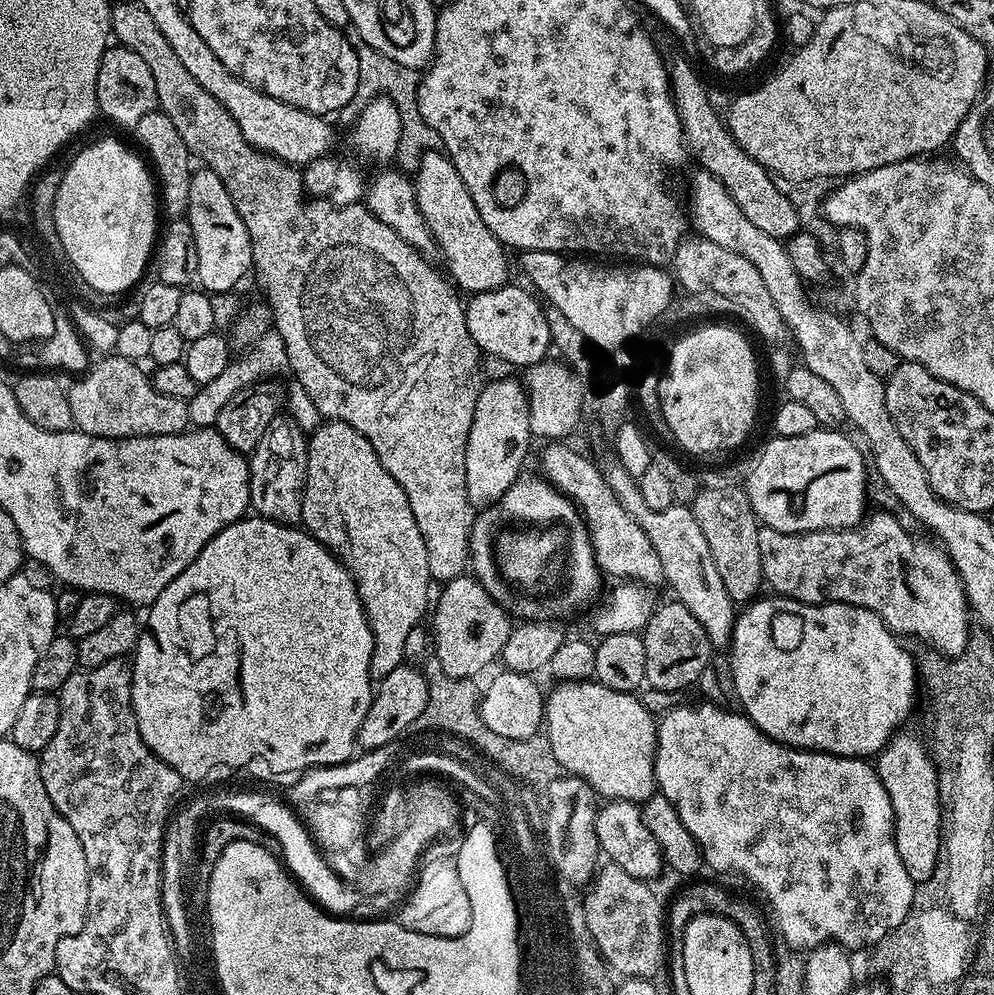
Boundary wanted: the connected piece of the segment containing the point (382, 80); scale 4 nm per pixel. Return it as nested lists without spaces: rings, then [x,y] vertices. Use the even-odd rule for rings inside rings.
[[[362,43],[355,45],[358,54],[358,62],[360,63],[360,85],[354,94],[354,98],[345,108],[339,109],[338,116],[345,120],[348,126],[356,123],[360,112],[373,98],[383,94],[388,96],[394,102],[394,106],[398,106],[398,114],[402,122],[402,134],[400,135],[400,152],[403,155],[419,157],[425,150],[436,150],[440,148],[440,139],[438,134],[434,134],[434,130],[430,126],[426,126],[426,122],[422,118],[422,114],[418,110],[418,102],[416,101],[416,85],[418,76],[413,69],[400,65],[398,61],[386,58],[382,54],[378,54],[378,50],[374,50],[370,46]]]

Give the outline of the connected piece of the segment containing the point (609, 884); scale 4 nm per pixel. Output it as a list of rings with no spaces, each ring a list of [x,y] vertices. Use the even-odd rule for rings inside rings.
[[[608,862],[597,871],[591,881],[592,889],[582,896],[582,907],[586,926],[596,945],[600,957],[613,973],[621,972],[624,978],[652,978],[660,971],[660,963],[664,960],[664,940],[666,941],[666,908],[660,905],[660,900],[651,892],[649,885],[643,880],[626,874],[618,865]]]

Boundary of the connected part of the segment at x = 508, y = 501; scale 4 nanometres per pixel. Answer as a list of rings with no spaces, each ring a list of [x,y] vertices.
[[[521,475],[520,479],[510,486],[510,490],[506,490],[506,494],[501,500],[487,505],[481,511],[484,513],[481,516],[477,515],[473,519],[472,535],[470,537],[470,568],[474,573],[475,579],[480,581],[480,585],[504,607],[505,612],[511,614],[513,617],[519,618],[524,622],[564,622],[567,616],[572,616],[575,612],[582,611],[592,599],[595,601],[601,595],[600,580],[602,581],[602,569],[596,563],[594,542],[590,538],[584,517],[580,515],[580,509],[564,493],[559,492],[557,488],[549,483],[547,479],[541,478],[539,475],[537,476]]]

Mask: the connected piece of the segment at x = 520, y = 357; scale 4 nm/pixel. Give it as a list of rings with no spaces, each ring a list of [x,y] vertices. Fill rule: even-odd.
[[[509,282],[498,290],[469,295],[464,304],[466,330],[470,330],[470,338],[474,338],[481,353],[485,357],[497,356],[508,364],[517,364],[520,370],[545,359],[553,347],[550,322],[546,322],[544,304],[527,287],[524,288],[519,288],[515,282]]]

